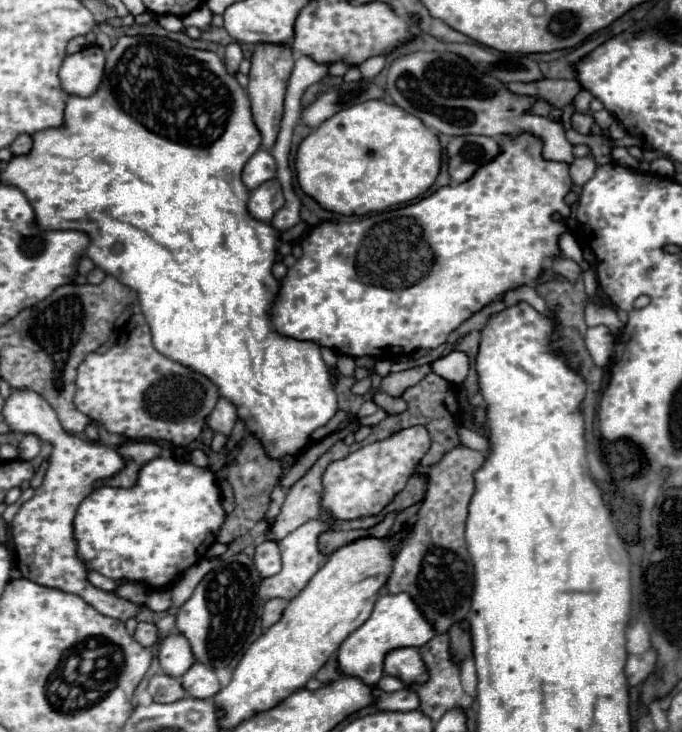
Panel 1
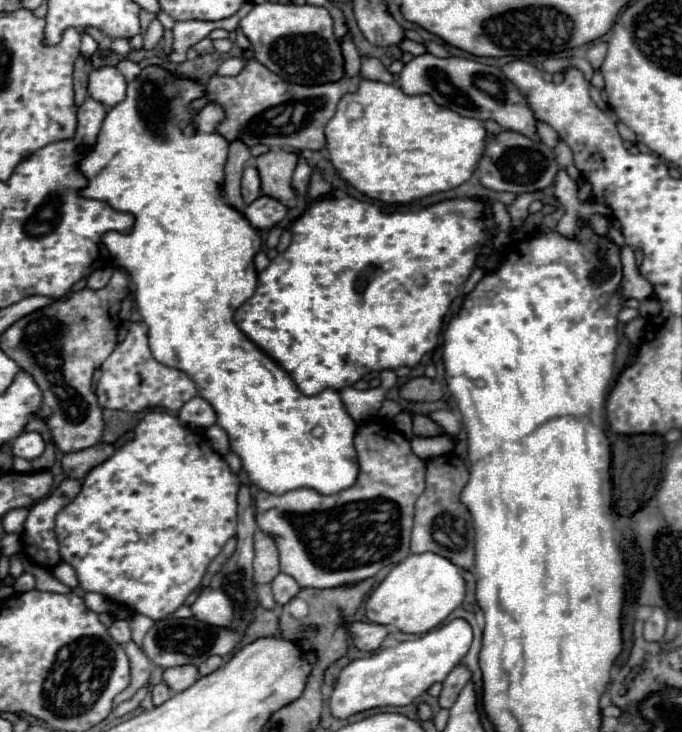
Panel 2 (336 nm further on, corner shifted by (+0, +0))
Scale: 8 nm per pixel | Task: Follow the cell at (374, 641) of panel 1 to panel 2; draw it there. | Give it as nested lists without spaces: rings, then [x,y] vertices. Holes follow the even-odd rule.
[[[432,551],[408,555],[372,591],[366,601],[366,615],[372,623],[394,625],[404,633],[426,633],[440,625],[456,607],[460,607],[464,593],[466,581],[462,577],[462,569],[450,563],[450,559]]]

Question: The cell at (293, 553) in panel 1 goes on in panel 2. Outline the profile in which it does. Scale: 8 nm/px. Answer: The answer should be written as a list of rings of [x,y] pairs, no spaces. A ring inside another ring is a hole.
[[[370,421],[358,427],[354,439],[360,463],[360,475],[356,485],[336,493],[320,495],[312,489],[296,489],[284,495],[272,495],[258,491],[256,503],[256,523],[260,531],[270,535],[280,553],[280,571],[292,575],[302,587],[354,587],[362,579],[374,577],[382,567],[400,563],[410,555],[410,531],[414,517],[414,503],[424,491],[426,461],[412,453],[410,441],[386,421]]]

